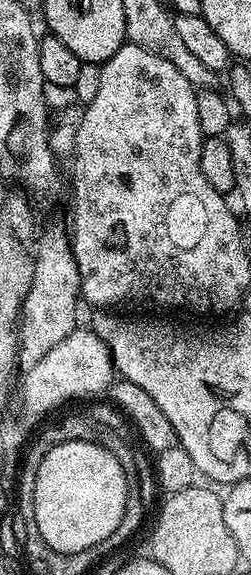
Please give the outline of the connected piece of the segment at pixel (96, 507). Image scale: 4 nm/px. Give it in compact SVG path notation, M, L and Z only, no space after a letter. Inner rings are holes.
M94 440L53 444L36 470L34 517L40 538L54 552L83 552L105 544L124 518L127 499L125 470L103 444Z

